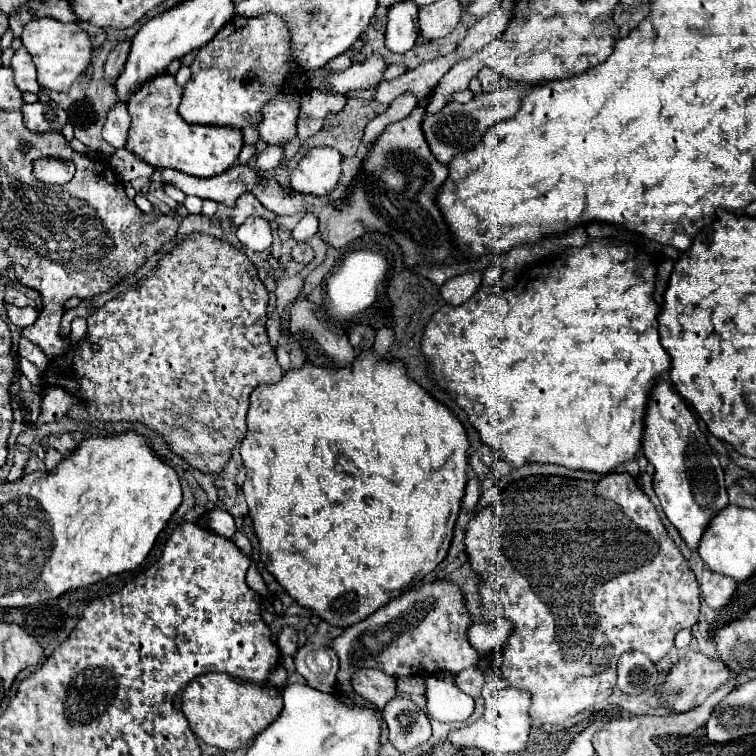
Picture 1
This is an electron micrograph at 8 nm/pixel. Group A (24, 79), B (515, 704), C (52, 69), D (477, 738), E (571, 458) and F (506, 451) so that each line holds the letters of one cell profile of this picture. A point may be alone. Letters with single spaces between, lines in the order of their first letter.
A
B D
C
E F

